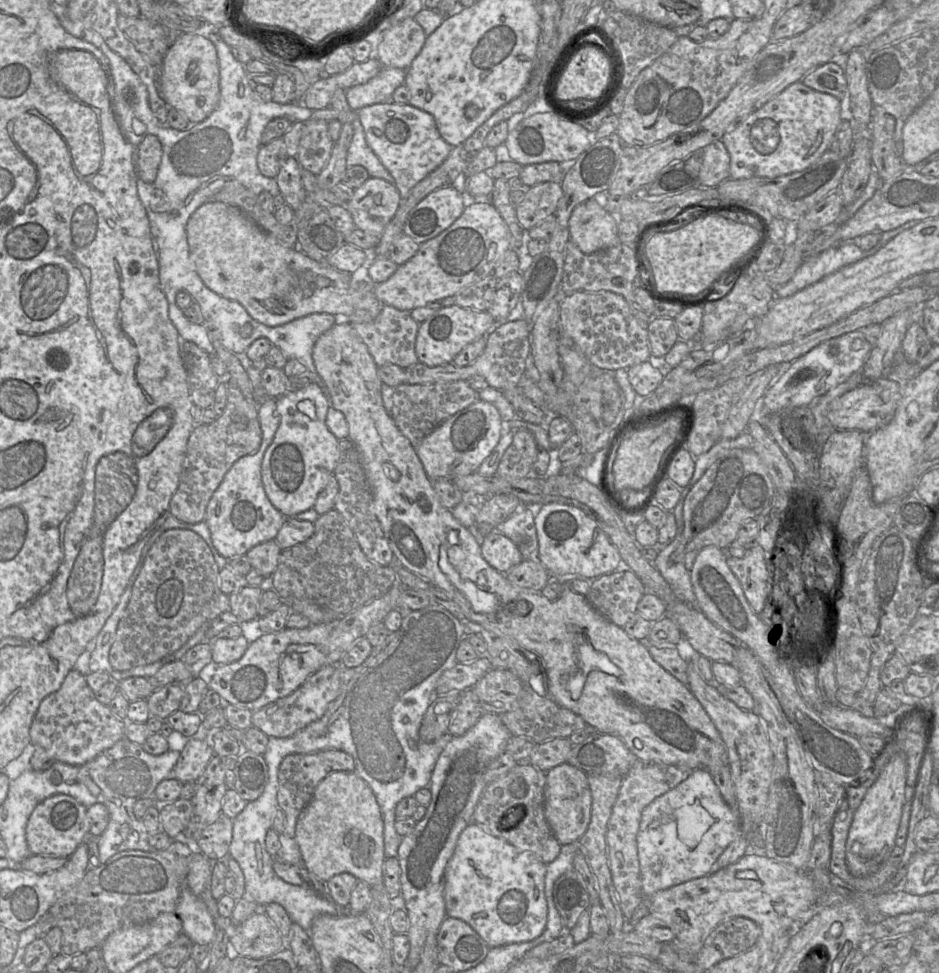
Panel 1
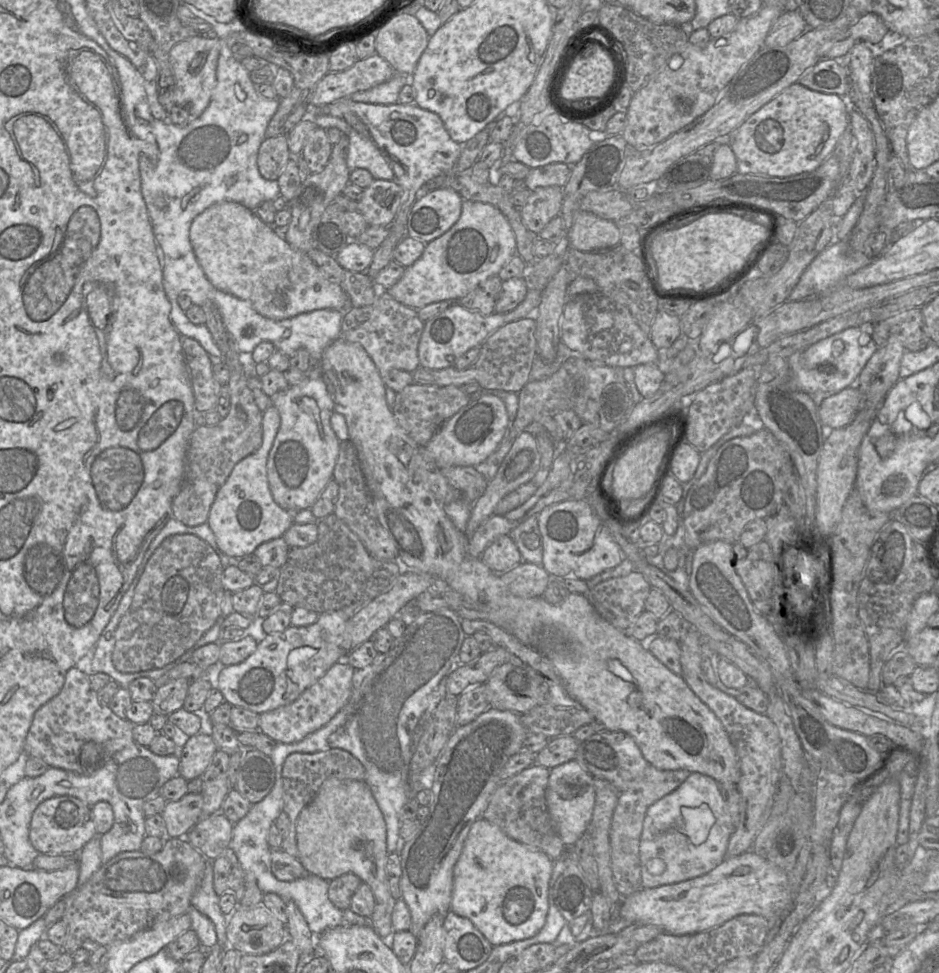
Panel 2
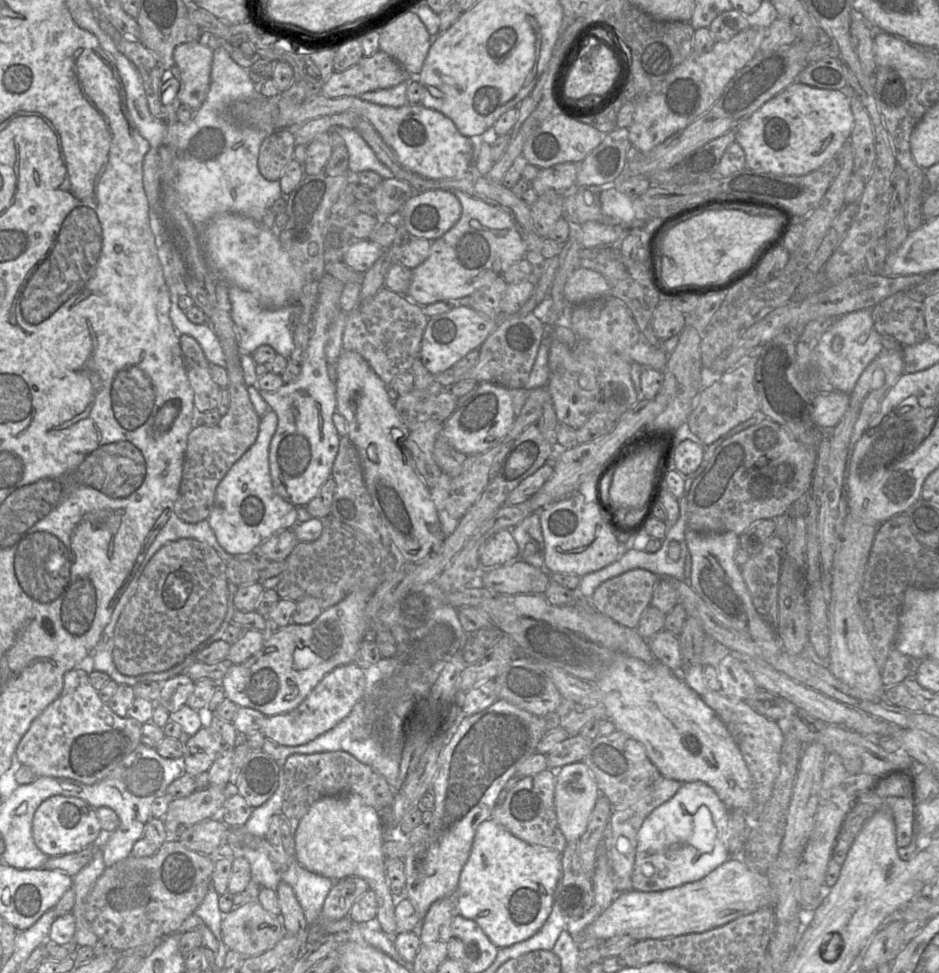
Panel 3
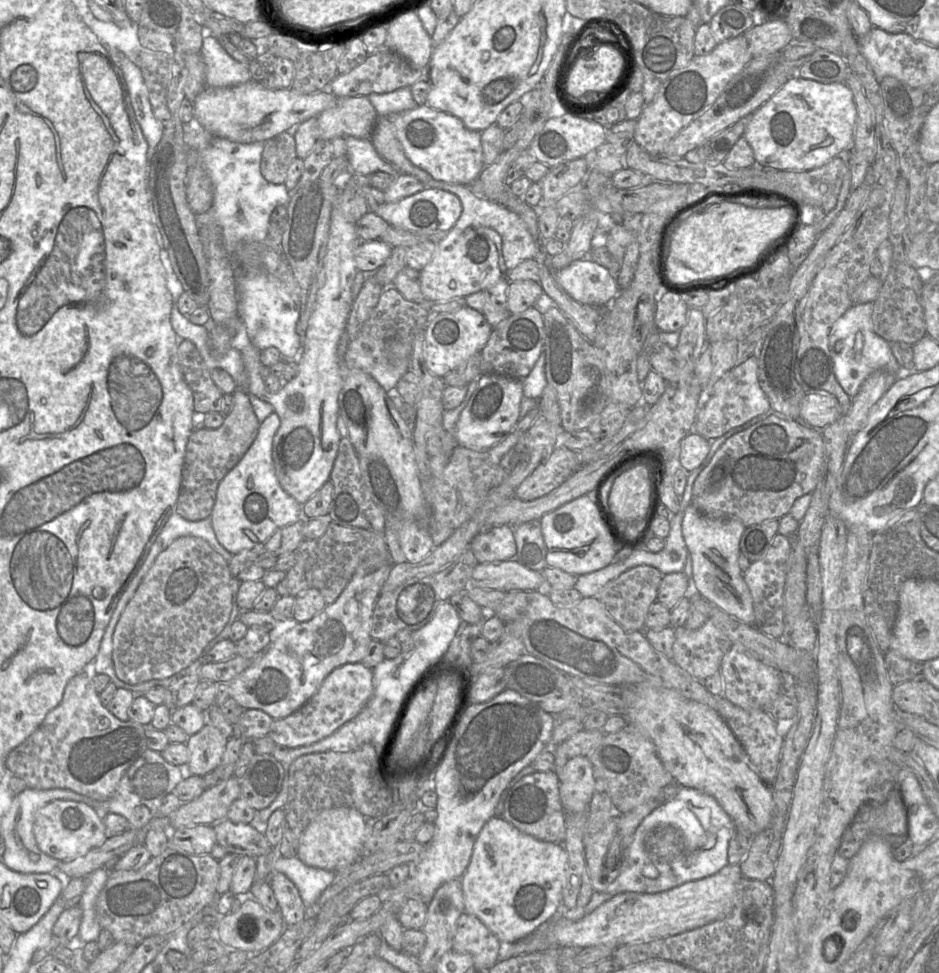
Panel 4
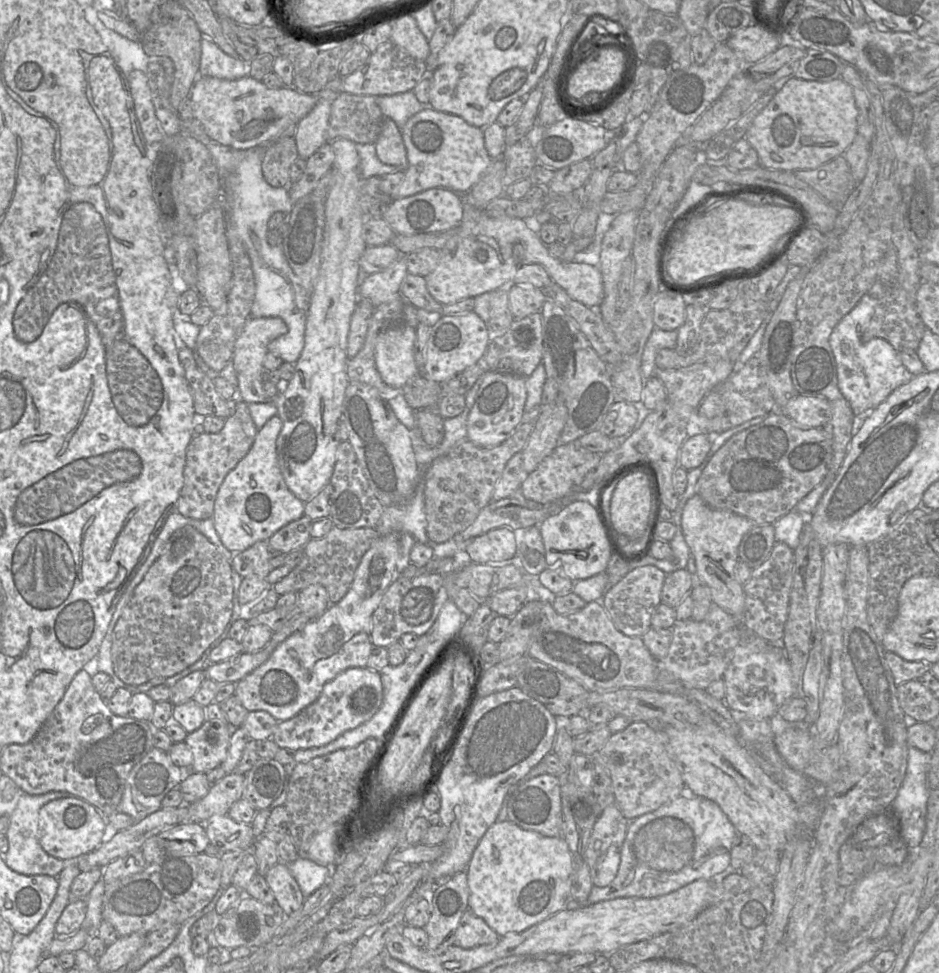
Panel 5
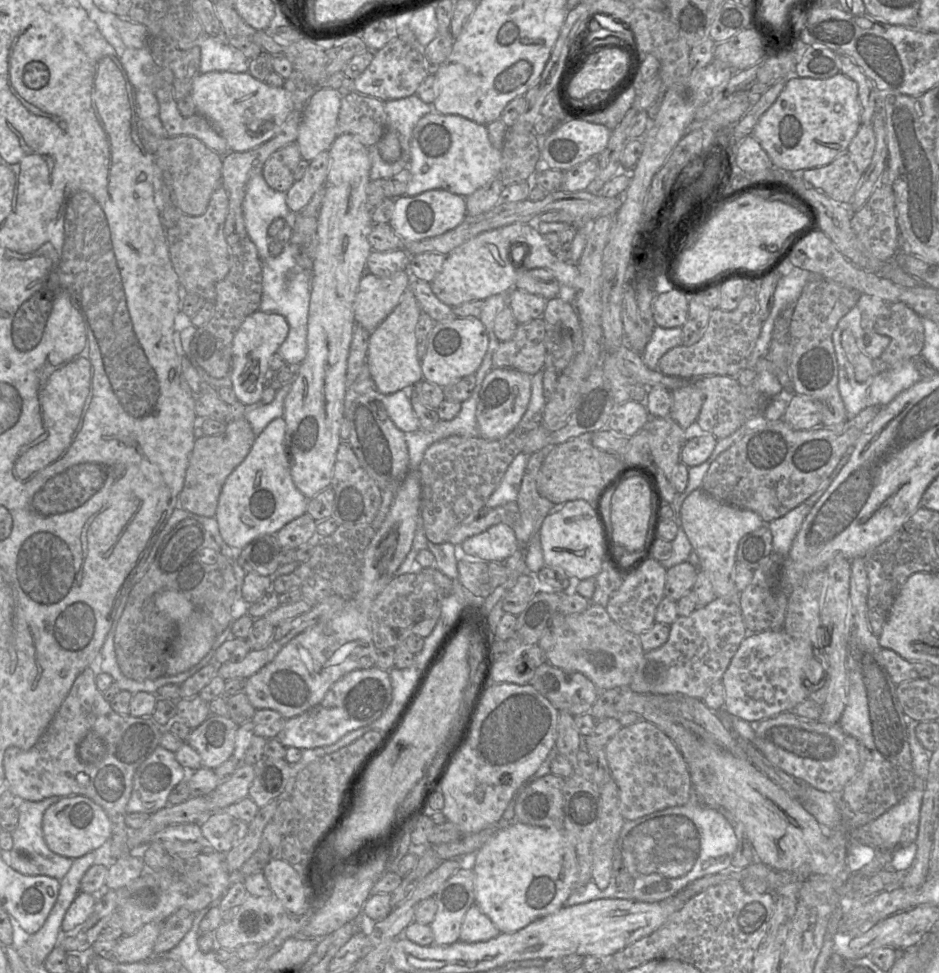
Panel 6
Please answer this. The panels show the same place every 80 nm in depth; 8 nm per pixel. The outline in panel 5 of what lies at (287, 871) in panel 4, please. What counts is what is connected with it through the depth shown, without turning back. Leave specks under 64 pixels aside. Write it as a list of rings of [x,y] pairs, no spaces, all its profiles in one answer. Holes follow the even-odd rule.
[[[300,857],[293,862],[285,864],[296,879],[305,898],[328,881],[333,868],[319,865],[308,858]]]

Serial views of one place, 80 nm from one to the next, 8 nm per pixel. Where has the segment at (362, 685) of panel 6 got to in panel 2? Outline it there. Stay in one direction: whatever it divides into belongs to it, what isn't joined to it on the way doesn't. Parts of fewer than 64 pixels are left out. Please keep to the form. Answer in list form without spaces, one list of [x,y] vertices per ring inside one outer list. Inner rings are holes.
[[[345,660],[335,663],[295,701],[259,715],[258,731],[277,743],[297,743],[325,726],[349,701],[355,668]]]

